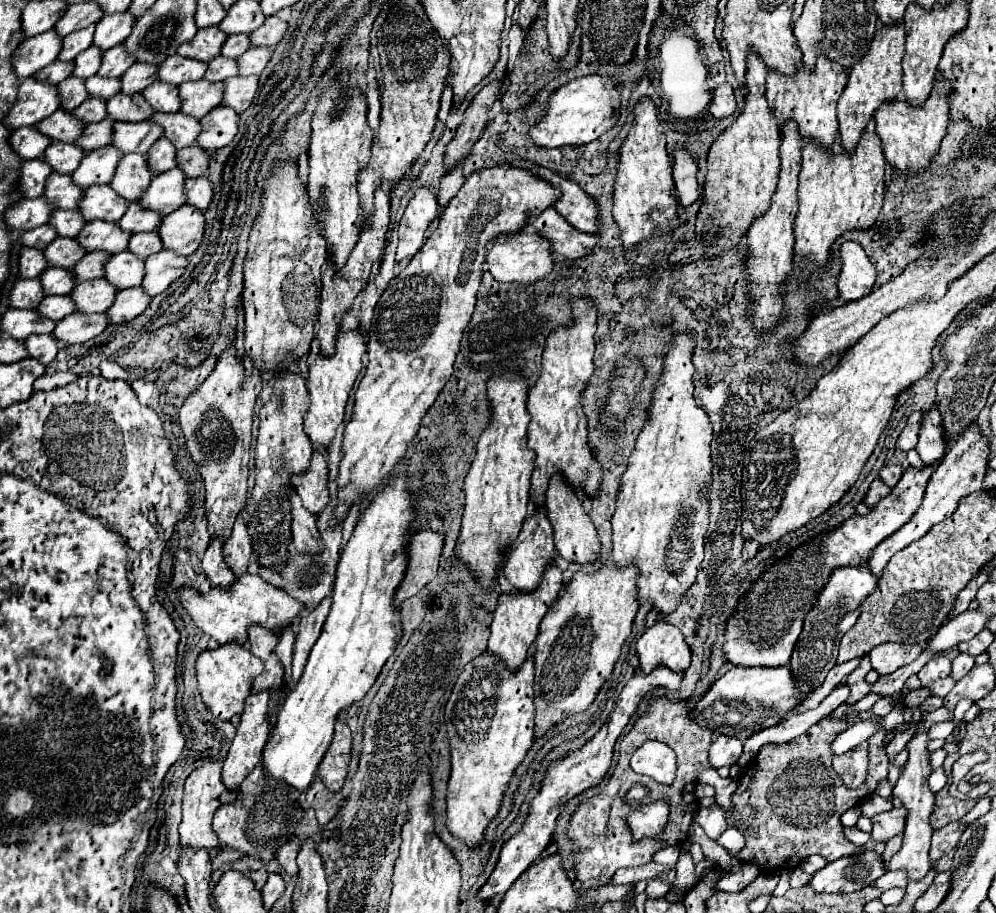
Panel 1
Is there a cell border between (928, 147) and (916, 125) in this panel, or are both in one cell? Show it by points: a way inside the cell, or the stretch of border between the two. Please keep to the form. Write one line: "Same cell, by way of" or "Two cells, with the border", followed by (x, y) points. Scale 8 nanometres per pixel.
Same cell, by way of (922, 144)

